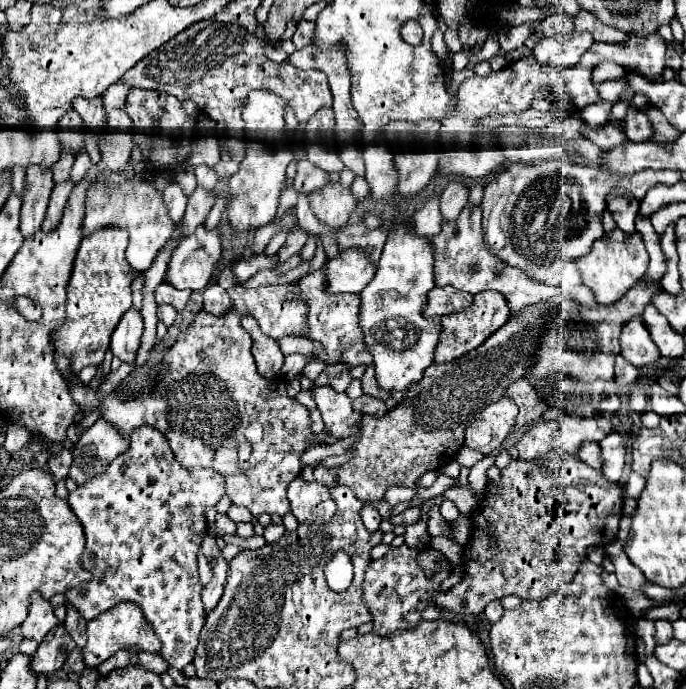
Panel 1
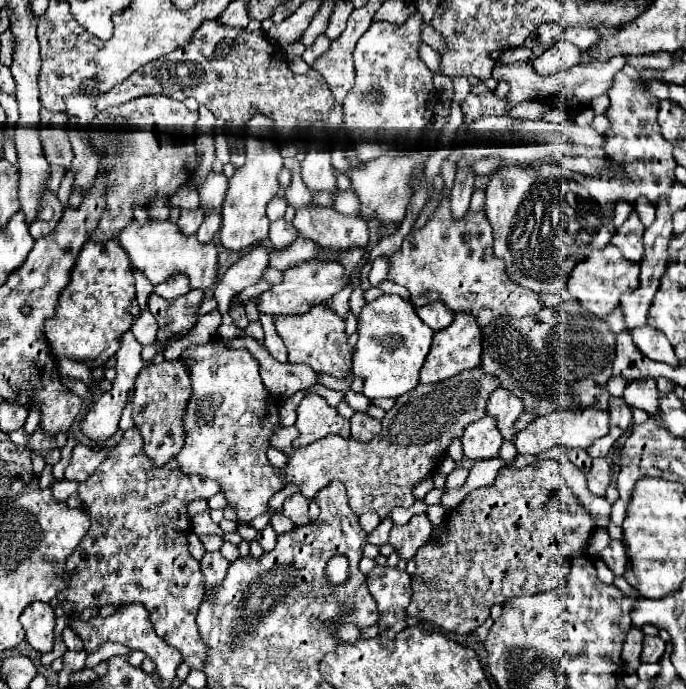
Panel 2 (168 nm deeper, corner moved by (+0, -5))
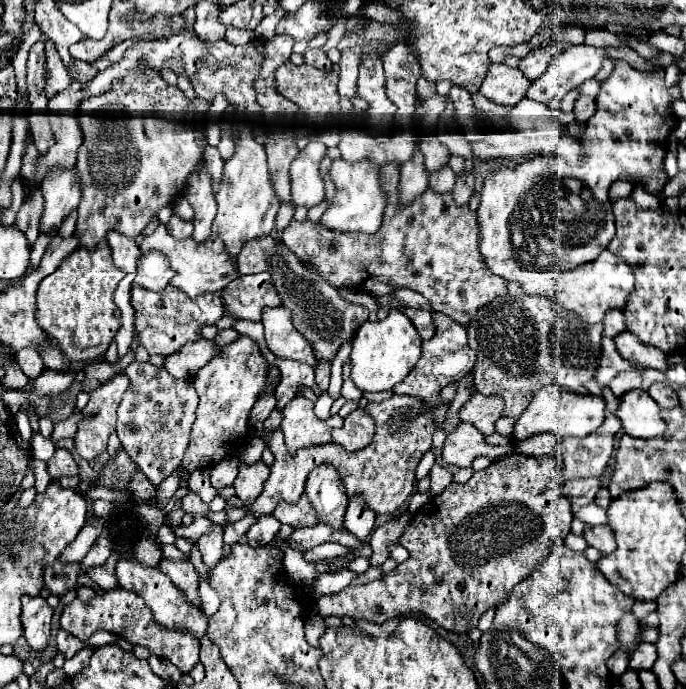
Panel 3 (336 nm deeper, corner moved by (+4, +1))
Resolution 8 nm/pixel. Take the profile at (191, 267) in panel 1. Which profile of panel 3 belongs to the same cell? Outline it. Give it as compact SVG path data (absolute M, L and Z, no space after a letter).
M144 252L138 258L138 270L134 282L148 290L158 292L168 286L174 274L176 272L168 264L164 264L164 256L160 252Z

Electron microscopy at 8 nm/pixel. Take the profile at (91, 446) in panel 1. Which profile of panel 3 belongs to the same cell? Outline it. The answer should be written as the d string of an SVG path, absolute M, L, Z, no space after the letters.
M56 448L54 456L46 462L46 466L52 480L64 478L64 476L78 476L78 464L74 462L72 454L66 448Z

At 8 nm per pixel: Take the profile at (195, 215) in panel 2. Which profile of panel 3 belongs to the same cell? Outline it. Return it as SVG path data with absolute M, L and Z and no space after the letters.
M172 216L170 218L170 222L166 224L166 228L168 228L168 232L176 238L176 240L184 240L184 238L190 238L192 236L192 222L186 222L186 220L182 220L182 218L178 218L178 216Z

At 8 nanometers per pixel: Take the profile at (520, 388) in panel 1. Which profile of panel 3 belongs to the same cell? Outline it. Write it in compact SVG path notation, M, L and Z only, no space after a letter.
M478 392L472 394L472 398L458 410L460 422L474 424L484 436L494 434L494 422L500 418L504 410L504 402L500 398L482 396Z

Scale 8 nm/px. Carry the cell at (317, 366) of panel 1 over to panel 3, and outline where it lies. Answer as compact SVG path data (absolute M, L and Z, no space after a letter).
M196 340L196 342L186 344L174 356L168 356L164 360L164 368L166 368L166 372L170 372L176 378L192 380L196 376L196 372L204 364L208 364L218 352L220 350L214 346L212 340Z

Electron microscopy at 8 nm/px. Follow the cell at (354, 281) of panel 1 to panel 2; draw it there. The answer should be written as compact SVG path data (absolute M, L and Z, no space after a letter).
M316 260L302 262L284 272L282 284L276 284L268 292L260 294L258 310L266 314L302 314L320 302L332 300L332 296L338 294L346 284L348 284L346 270L336 260L334 262L316 262Z

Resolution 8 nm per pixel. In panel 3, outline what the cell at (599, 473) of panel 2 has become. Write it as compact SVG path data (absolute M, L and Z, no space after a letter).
M578 478L578 480L566 482L564 486L560 486L558 494L562 498L568 498L572 508L576 510L584 504L594 502L594 496L596 496L598 490L600 490L600 480L598 478Z

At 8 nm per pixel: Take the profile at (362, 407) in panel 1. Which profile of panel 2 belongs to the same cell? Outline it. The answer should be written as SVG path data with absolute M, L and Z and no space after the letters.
M356 412L352 418L350 418L350 424L352 424L352 438L356 440L362 440L362 442L368 442L372 440L374 436L378 436L380 432L380 420L378 418L372 418L368 416L366 412Z

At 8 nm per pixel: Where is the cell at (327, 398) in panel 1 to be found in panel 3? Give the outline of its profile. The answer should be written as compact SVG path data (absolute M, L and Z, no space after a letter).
M296 396L282 410L280 430L290 454L294 454L302 448L328 444L330 430L340 428L342 422L344 420L338 414L328 420L318 420L314 414L314 402L304 396Z

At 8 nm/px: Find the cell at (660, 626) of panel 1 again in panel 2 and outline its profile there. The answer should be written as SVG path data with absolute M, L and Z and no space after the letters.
M646 636L642 648L642 662L658 662L664 654L664 640L660 636Z

